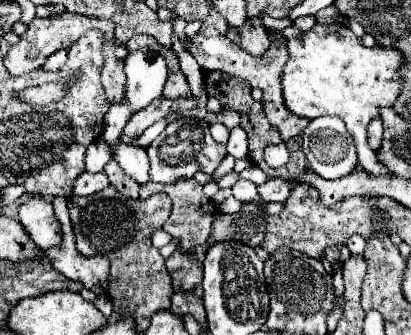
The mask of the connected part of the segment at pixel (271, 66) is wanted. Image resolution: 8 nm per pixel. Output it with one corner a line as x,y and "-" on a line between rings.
205,27
201,29
197,35
193,35
191,39
191,55
197,59
197,63
201,65
201,69
205,71
221,71
221,73
227,73
239,81
245,81
249,83
251,87
257,87
263,91
263,107
265,107
265,115
271,123
271,127
275,127
283,141
289,141
289,139
295,139
303,133
303,129
307,127
309,119
303,119
303,117
295,117
291,115
285,105
283,105
283,97
281,97
281,83
279,83
279,77
281,77
281,71
283,71
283,65
287,63
287,39
281,35
281,33
275,33
275,39
271,41
269,45
269,51
261,57
253,57
249,53
245,53
243,49
239,49
235,43
231,43
225,35
219,35
217,29
213,27

